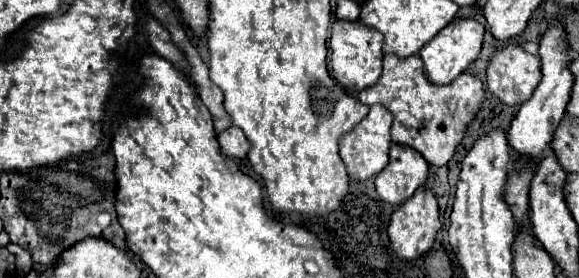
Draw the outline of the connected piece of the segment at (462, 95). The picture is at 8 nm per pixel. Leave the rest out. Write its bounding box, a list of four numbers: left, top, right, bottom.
[358,55,484,165]

